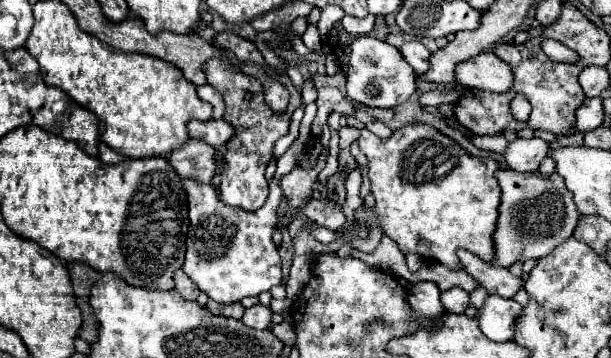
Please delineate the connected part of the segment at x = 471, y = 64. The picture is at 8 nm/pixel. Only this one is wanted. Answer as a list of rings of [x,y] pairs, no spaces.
[[[482,52],[456,66],[456,80],[464,88],[478,88],[490,92],[508,92],[514,84],[510,66],[492,52]]]

